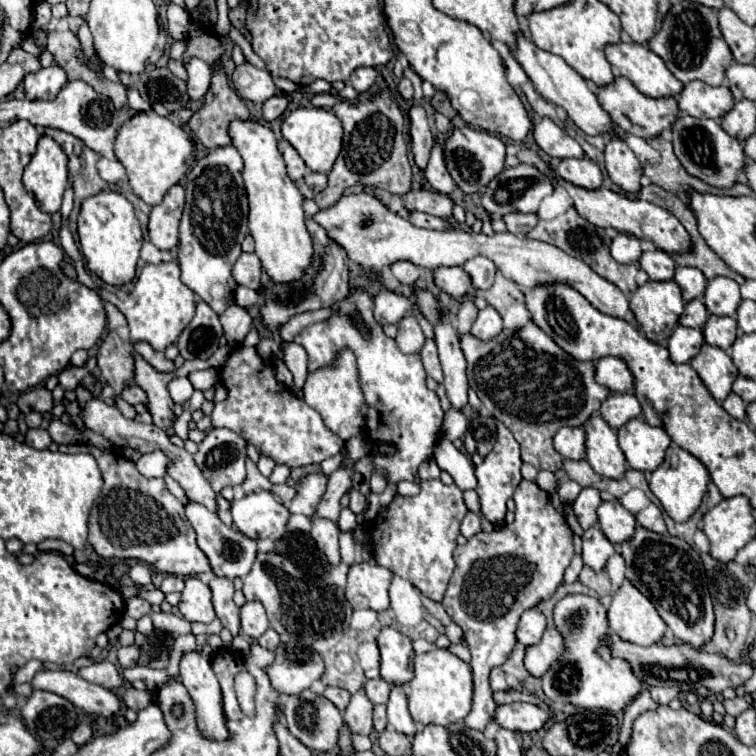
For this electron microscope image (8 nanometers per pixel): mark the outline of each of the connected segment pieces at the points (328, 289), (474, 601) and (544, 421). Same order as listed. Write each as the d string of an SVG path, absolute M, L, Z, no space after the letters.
M306 218L306 228L308 228L310 236L314 236L314 256L316 256L316 260L312 260L312 266L308 268L308 272L302 280L292 282L292 284L270 284L270 288L266 292L266 298L264 298L264 306L262 306L262 320L266 322L266 326L270 330L280 328L282 324L286 324L296 314L326 308L326 306L334 306L336 302L350 296L348 254L346 254L346 250L340 244L336 244L326 234L326 230L320 224L316 224L312 218Z
M522 480L514 492L514 502L516 502L516 518L512 524L504 524L500 528L494 528L494 532L480 532L472 536L464 546L458 546L454 552L456 560L456 570L454 576L448 584L446 596L442 600L442 606L446 614L464 630L464 640L470 648L472 654L472 672L474 672L474 700L472 700L472 710L466 716L466 726L484 732L486 724L492 720L492 712L496 710L496 702L492 700L492 690L488 684L490 670L494 666L502 666L508 656L514 650L516 644L516 626L524 610L536 608L542 600L548 600L556 588L562 582L564 570L568 568L572 556L574 556L574 544L572 544L572 530L562 516L552 504L552 496L542 490L536 482Z
M528 322L518 330L502 330L498 338L482 342L470 332L460 336L460 348L468 362L468 384L516 438L522 448L522 460L540 470L560 470L562 456L552 446L554 434L564 424L586 424L592 412L612 394L610 388L596 382L596 364L592 360L574 360L546 332Z

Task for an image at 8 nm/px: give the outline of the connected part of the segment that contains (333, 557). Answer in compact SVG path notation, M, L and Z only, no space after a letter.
M314 516L314 518L312 518L310 534L312 534L312 538L316 540L318 548L326 554L328 562L330 562L332 566L340 564L340 552L338 552L338 536L340 536L340 530L338 530L338 526L336 526L332 520Z

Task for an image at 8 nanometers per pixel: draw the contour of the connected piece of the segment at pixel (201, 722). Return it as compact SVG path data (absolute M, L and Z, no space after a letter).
M198 652L186 654L180 662L180 680L196 706L196 724L200 734L216 742L228 740L230 732L222 708L222 690L210 662Z

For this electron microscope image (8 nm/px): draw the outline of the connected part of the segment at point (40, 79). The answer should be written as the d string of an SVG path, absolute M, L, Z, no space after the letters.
M52 64L48 68L40 68L38 72L26 74L24 94L28 100L50 100L66 82L66 72L58 64Z

